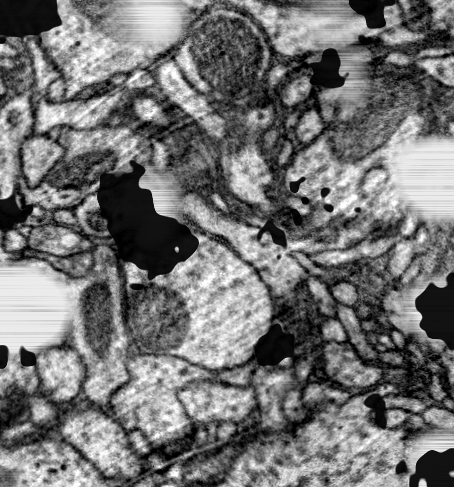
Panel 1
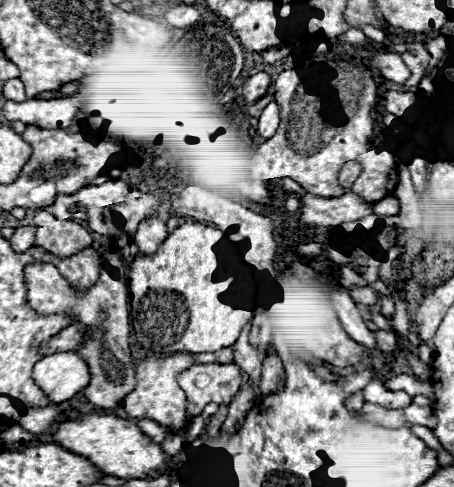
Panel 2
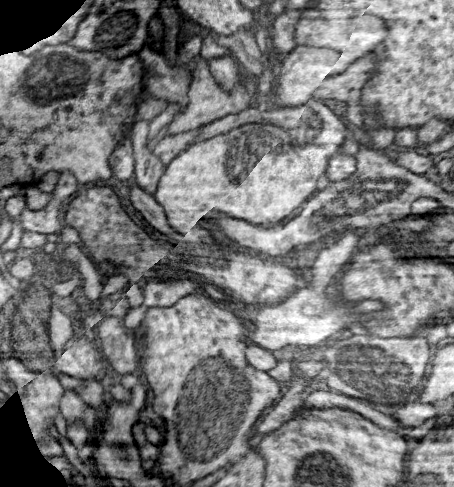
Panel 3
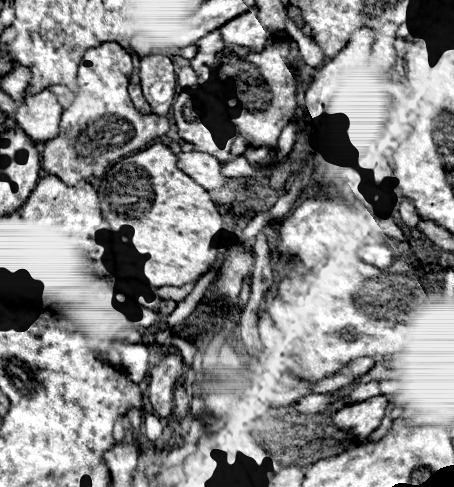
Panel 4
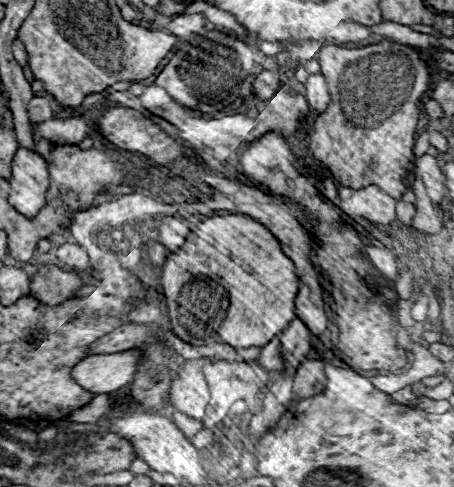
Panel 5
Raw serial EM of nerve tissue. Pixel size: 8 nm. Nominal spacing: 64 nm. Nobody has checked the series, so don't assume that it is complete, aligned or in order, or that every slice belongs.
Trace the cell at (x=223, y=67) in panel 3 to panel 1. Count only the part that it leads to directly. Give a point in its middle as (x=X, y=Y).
(x=150, y=403)

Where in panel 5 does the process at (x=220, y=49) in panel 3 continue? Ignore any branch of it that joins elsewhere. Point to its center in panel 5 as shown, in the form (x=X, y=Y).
(x=189, y=427)

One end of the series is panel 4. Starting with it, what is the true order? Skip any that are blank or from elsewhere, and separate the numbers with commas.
4, 1, 2, 5, 3

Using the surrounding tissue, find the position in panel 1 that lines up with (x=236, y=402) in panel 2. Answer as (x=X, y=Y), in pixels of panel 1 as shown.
(x=241, y=428)

